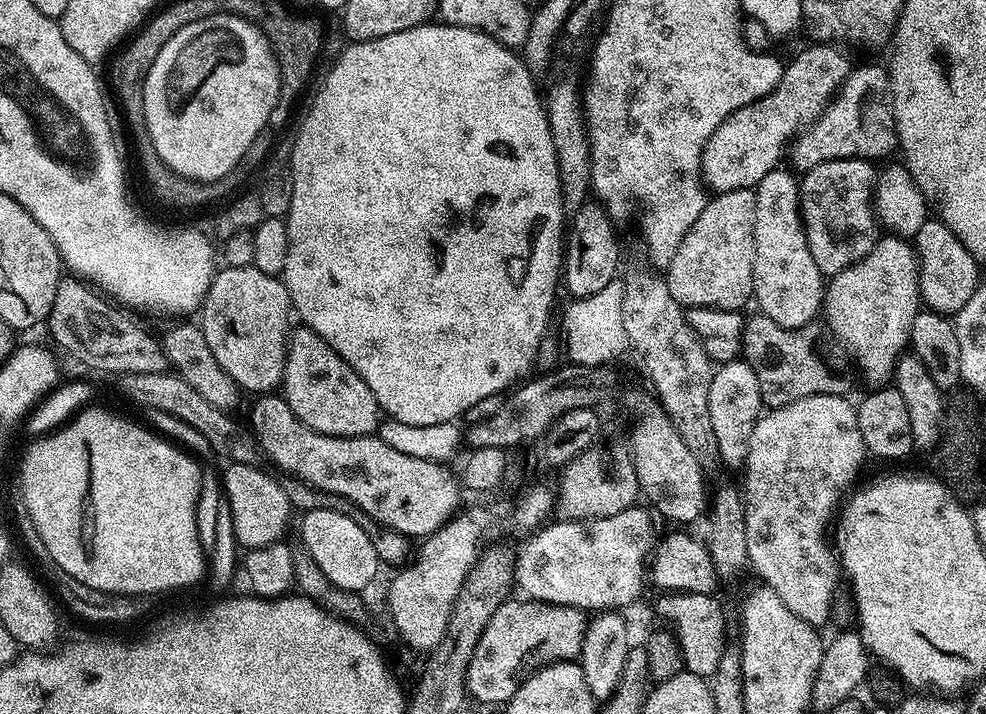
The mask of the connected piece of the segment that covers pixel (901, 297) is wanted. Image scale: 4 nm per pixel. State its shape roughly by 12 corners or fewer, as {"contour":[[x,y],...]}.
{"contour":[[891,234],[827,281],[822,320],[868,386],[893,379],[922,311]]}

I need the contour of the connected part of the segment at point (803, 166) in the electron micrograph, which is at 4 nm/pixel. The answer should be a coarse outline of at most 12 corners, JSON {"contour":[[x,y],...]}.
{"contour":[[853,67],[791,141],[803,174],[895,153],[887,71]]}

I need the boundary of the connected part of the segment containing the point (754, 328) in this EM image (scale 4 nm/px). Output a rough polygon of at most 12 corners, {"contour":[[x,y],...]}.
{"contour":[[750,315],[742,358],[761,401],[839,396],[811,331]]}

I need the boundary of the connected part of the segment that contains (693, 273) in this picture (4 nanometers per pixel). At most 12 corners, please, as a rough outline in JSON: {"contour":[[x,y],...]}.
{"contour":[[750,188],[705,203],[666,279],[685,309],[753,299]]}

